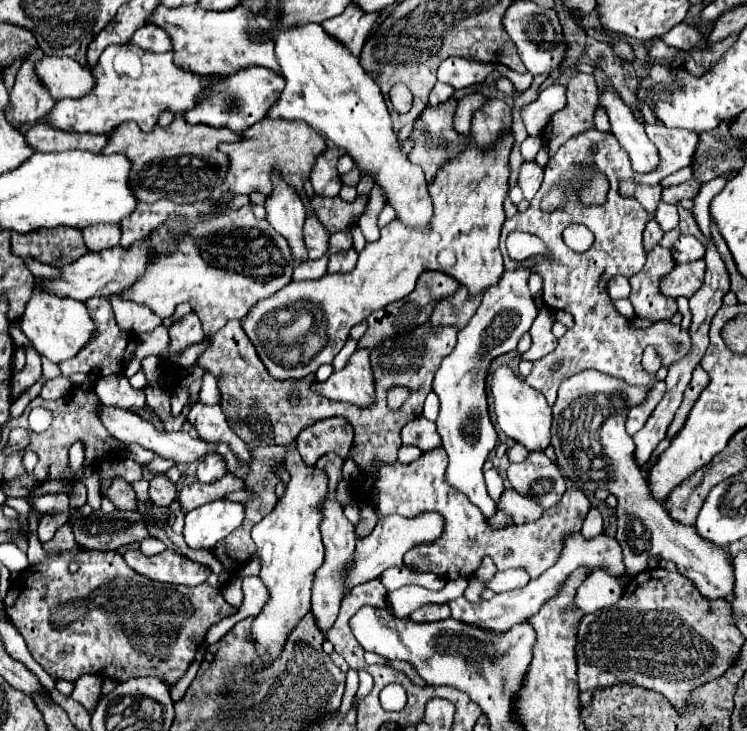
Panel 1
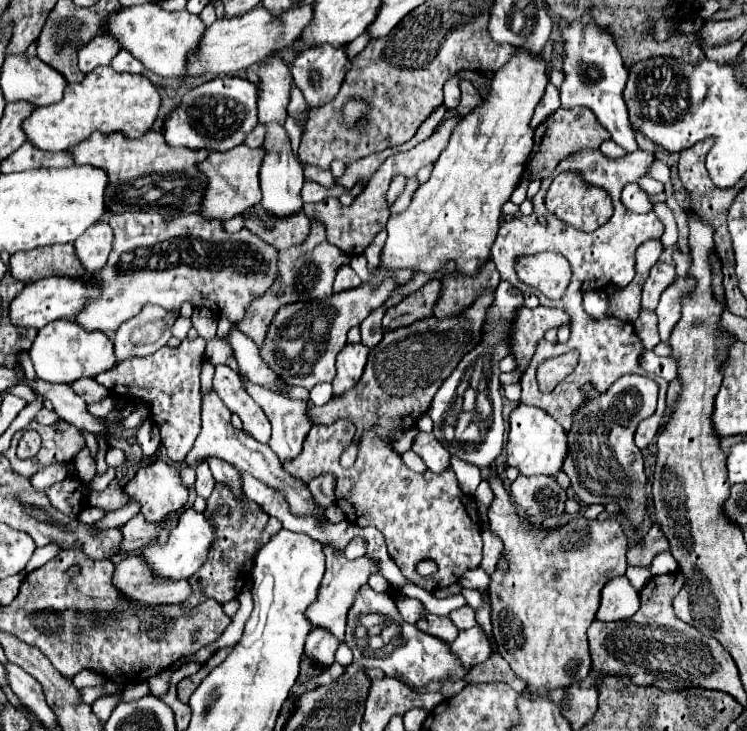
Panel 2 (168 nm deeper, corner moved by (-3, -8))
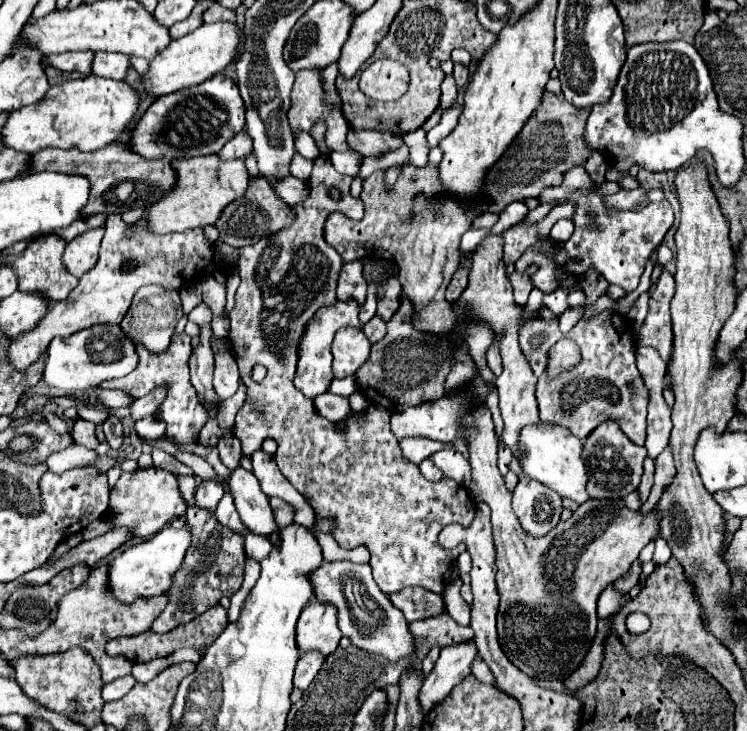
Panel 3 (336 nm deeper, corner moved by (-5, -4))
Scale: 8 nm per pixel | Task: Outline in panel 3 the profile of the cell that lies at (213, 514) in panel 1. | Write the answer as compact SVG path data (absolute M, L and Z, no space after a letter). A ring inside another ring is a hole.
M184 525L182 529L164 527L150 539L128 547L116 559L110 561L110 585L116 593L118 601L134 601L136 597L154 597L172 587L174 575L180 569L188 549L192 543L190 527Z

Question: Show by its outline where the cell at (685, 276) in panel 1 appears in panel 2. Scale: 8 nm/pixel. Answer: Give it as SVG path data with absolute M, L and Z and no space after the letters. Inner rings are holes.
M678 279L674 285L670 285L662 297L660 297L660 303L656 307L656 315L658 315L658 333L660 333L660 339L662 343L668 341L678 317L680 317L680 299L684 293L688 293L690 289L694 287L694 281L692 279Z

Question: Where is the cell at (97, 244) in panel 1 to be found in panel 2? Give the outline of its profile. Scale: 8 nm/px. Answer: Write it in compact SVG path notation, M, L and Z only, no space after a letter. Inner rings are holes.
M98 221L98 225L92 225L86 233L82 233L82 237L78 237L78 241L74 241L74 253L86 273L94 273L106 265L112 239L114 235L110 225L106 221Z

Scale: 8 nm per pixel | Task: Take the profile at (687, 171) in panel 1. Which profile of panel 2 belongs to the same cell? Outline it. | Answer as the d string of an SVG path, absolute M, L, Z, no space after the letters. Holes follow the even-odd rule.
M642 177L642 181L638 183L638 187L646 193L662 193L664 191L664 185L656 179L650 179L650 177Z

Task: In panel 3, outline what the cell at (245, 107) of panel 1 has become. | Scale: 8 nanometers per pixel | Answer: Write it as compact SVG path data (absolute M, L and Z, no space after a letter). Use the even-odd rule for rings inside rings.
M222 73L208 81L158 97L136 125L130 145L148 159L182 159L194 155L218 153L246 125L246 107L238 85Z

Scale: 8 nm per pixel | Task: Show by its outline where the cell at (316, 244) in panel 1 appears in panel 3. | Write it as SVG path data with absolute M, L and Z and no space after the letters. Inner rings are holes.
M262 177L252 179L252 185L248 187L246 197L240 197L232 201L216 221L216 227L220 231L220 241L228 243L232 247L246 247L252 245L264 237L270 237L278 233L280 229L294 223L294 211L288 203L284 203L268 185L268 181L262 181Z

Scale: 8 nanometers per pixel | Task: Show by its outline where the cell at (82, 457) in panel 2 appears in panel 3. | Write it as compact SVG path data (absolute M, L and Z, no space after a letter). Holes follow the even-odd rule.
M80 417L74 421L72 437L74 437L74 443L84 445L84 447L88 447L88 449L96 449L96 447L98 447L98 439L96 439L96 435L94 435L94 423L84 421L84 419L80 419Z

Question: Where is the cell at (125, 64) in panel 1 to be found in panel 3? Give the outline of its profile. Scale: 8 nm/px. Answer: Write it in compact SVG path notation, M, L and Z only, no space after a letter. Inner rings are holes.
M98 75L86 79L66 81L50 87L44 101L28 107L20 107L10 113L4 125L4 145L28 155L46 147L70 149L72 145L82 151L94 151L116 141L132 123L140 109L140 93L126 81L114 81Z

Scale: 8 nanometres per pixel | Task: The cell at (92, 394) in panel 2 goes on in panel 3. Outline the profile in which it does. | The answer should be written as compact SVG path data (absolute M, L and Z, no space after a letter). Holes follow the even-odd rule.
M94 387L94 393L96 393L96 399L98 399L106 409L128 407L128 405L134 401L134 397L128 397L126 393L116 391L116 389L102 389L102 387Z

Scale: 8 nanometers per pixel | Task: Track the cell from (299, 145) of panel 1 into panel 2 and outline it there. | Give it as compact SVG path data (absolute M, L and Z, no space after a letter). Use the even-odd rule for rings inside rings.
M238 145L230 151L224 153L210 153L206 161L202 161L202 173L206 173L208 185L206 193L202 195L200 201L200 211L202 217L206 219L232 219L242 209L250 209L260 203L260 183L258 183L258 171L260 163L264 157L264 149L250 149L246 145Z

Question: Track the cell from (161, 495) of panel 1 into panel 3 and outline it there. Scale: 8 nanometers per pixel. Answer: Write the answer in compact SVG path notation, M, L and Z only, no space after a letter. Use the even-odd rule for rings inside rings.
M136 469L134 473L122 473L118 483L110 491L110 519L116 527L128 527L134 537L148 539L160 531L174 517L182 517L188 505L178 487L178 475L168 469Z

